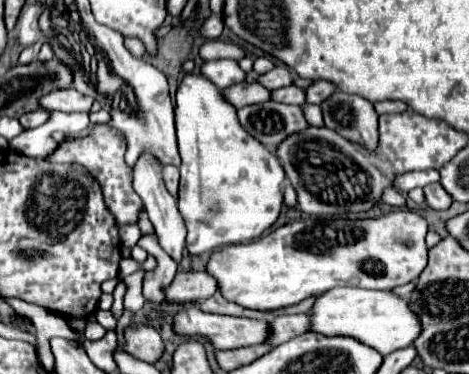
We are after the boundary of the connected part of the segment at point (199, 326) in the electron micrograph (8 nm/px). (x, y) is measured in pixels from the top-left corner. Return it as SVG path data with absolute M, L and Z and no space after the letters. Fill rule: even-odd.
M196 305L174 317L174 331L184 335L202 335L214 343L216 349L240 349L262 345L268 339L268 323L258 319L228 317L204 313Z

